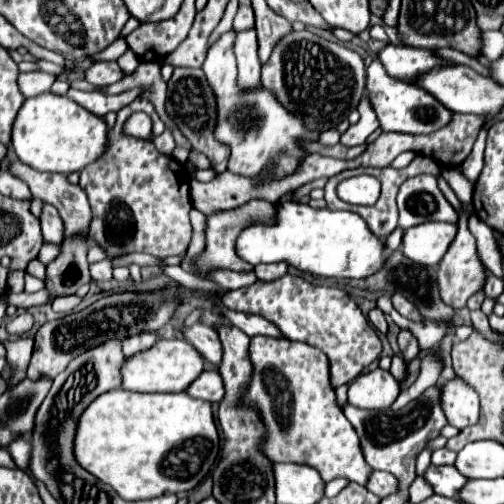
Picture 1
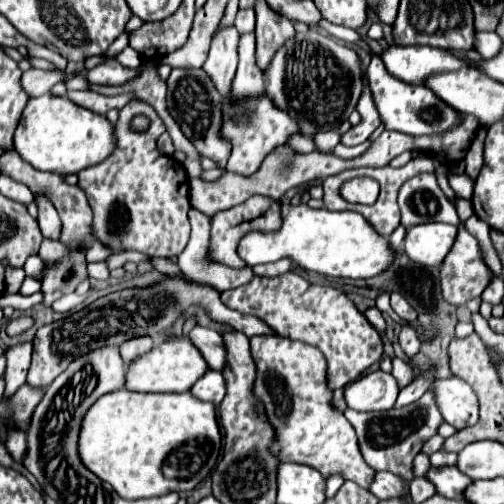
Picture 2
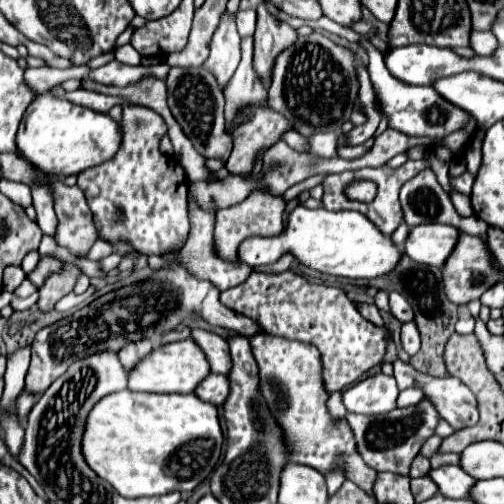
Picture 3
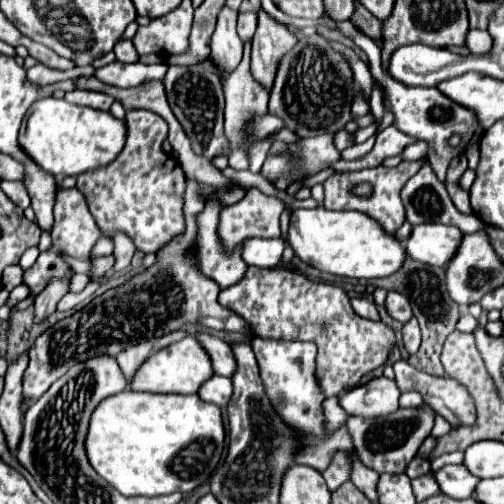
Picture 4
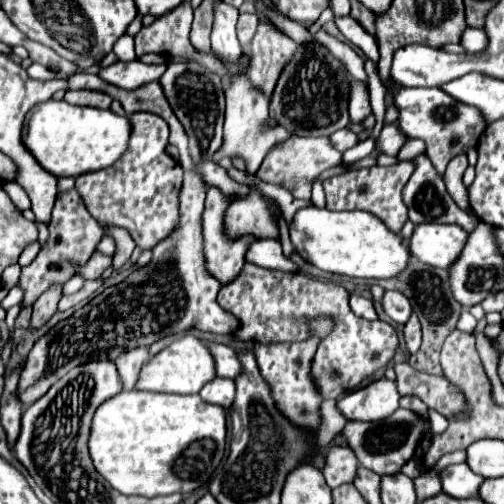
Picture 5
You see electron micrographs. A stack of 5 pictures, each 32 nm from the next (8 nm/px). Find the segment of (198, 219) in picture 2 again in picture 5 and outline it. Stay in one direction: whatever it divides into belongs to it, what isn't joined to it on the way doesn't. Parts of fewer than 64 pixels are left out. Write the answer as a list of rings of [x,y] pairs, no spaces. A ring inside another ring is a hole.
[[[210,186],[206,194],[206,210],[204,210],[204,256],[206,256],[208,272],[212,272],[222,284],[232,280],[232,276],[236,276],[236,272],[240,272],[240,268],[244,266],[244,254],[250,248],[250,244],[256,240],[252,234],[244,234],[234,240],[226,234],[224,214],[228,210],[228,204],[230,204],[228,198],[220,192],[220,189]]]

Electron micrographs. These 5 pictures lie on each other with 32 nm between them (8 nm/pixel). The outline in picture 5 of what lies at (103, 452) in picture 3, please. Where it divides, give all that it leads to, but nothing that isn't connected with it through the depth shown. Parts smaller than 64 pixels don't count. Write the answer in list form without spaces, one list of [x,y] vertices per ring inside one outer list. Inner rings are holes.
[[[120,392],[112,400],[106,400],[94,414],[90,432],[90,456],[96,470],[122,494],[138,494],[146,498],[194,492],[202,484],[208,484],[214,470],[220,466],[226,450],[226,412],[216,404],[204,402],[198,394],[156,394],[156,392]]]

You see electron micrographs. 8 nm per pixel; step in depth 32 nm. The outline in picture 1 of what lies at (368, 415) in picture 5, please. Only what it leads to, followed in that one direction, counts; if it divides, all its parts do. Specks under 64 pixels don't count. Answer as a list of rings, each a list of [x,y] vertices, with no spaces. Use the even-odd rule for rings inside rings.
[[[376,368],[372,372],[360,374],[348,388],[348,404],[364,410],[386,410],[394,404],[398,398],[400,384],[396,378],[382,370]]]

